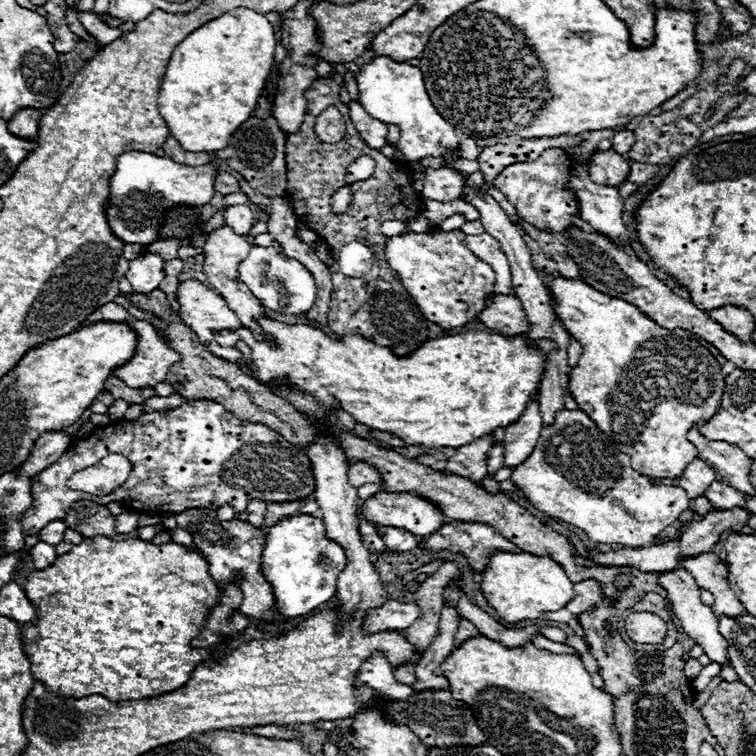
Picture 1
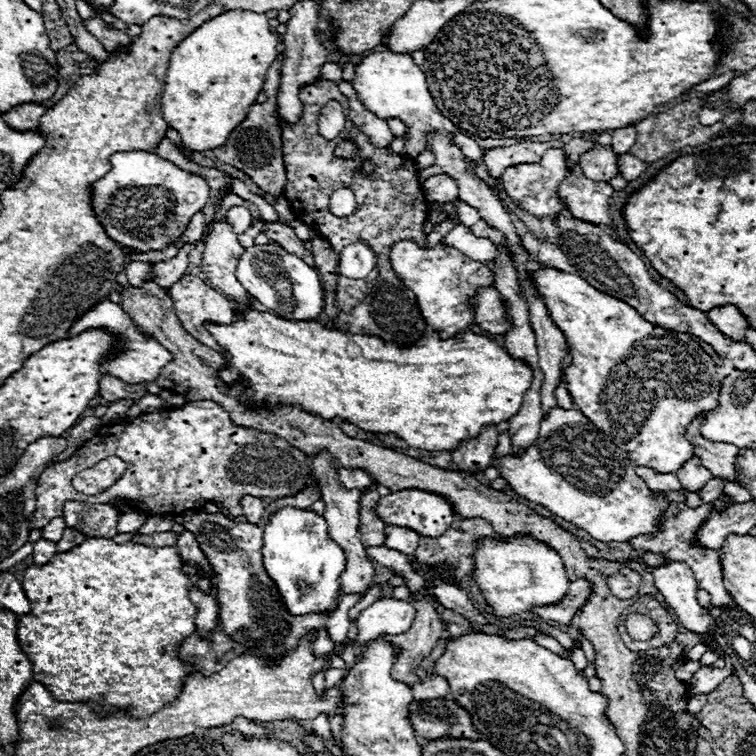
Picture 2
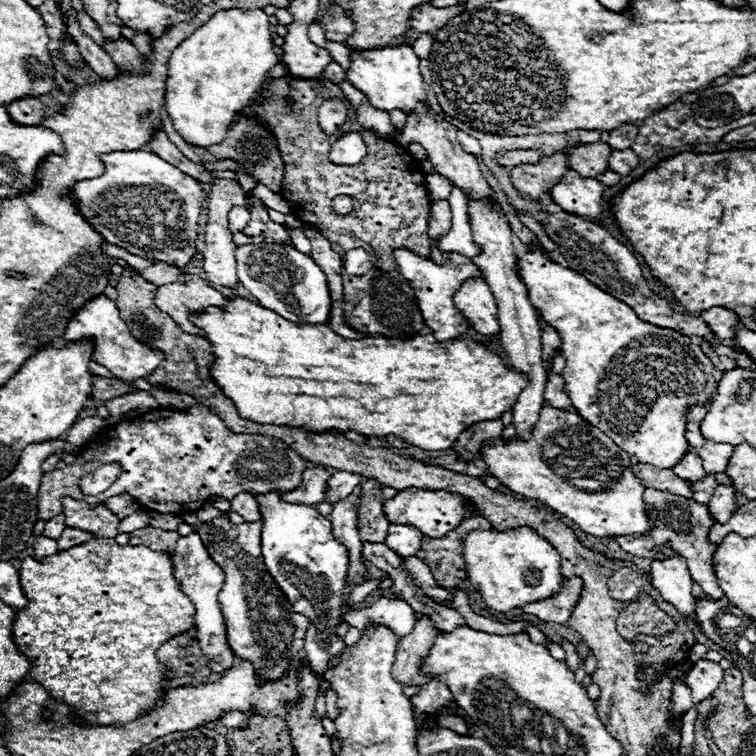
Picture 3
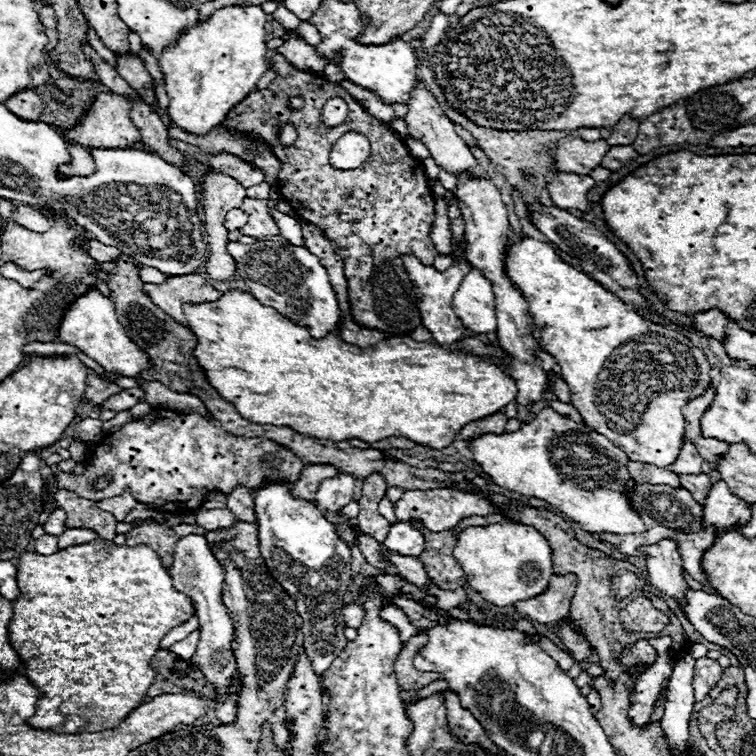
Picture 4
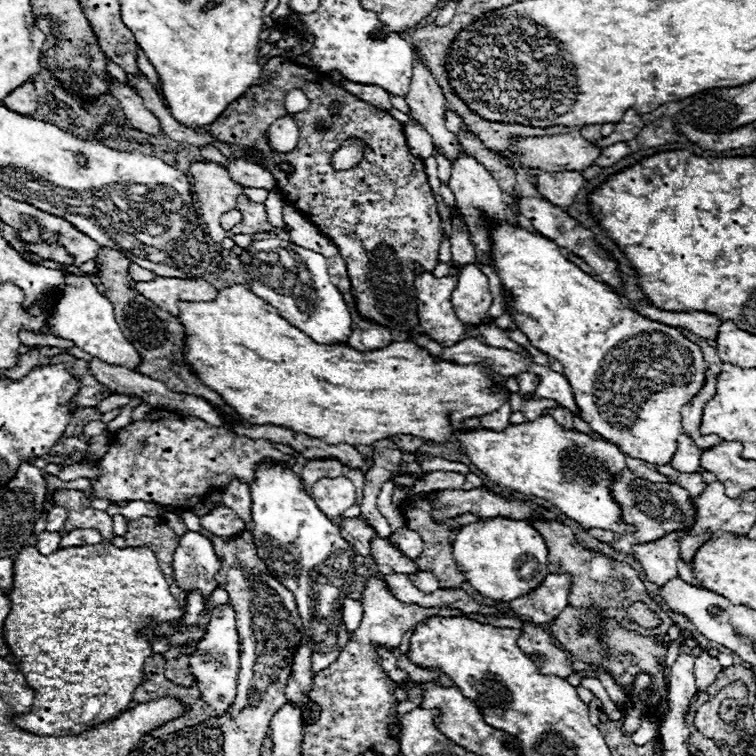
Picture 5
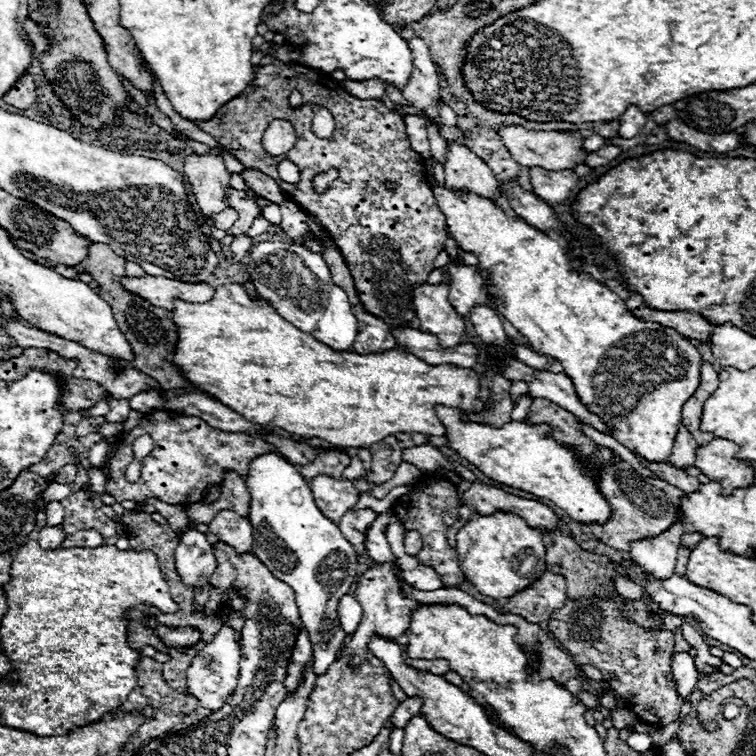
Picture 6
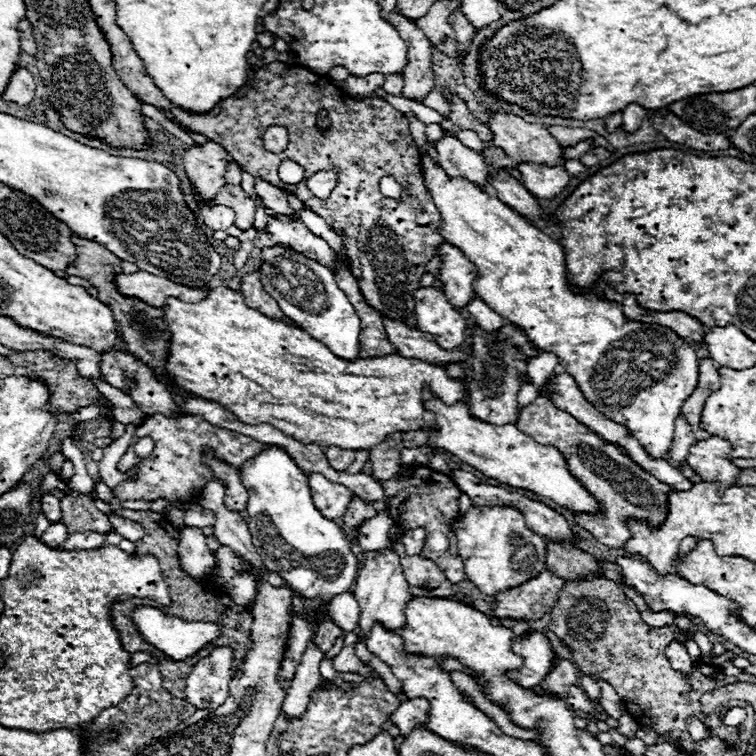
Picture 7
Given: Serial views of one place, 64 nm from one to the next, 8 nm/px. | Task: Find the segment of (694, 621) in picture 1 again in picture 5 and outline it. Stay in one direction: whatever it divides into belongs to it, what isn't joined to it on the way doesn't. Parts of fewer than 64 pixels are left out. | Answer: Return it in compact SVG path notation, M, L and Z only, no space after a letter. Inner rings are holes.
M670 532L662 536L662 540L634 546L634 558L642 564L646 578L658 586L678 576L678 556L678 532Z

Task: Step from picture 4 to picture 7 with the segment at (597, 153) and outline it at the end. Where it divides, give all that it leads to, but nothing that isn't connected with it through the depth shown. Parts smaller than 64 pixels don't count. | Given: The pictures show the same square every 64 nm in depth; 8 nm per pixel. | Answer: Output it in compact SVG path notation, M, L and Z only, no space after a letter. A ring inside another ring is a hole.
M488 112L488 124L494 132L494 146L502 148L510 158L520 162L546 162L548 166L564 164L560 154L564 148L556 144L552 134L540 126L508 112Z

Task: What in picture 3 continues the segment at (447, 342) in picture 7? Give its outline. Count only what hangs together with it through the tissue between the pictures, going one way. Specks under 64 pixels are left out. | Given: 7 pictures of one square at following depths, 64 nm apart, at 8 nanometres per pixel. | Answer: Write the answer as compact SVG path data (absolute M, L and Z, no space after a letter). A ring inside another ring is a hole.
M398 248L394 252L394 260L398 264L398 270L404 274L404 278L412 284L418 308L420 308L420 312L424 316L426 326L430 326L432 334L436 336L436 340L446 342L446 340L460 338L468 330L468 322L454 308L454 294L456 294L456 290L462 286L462 282L466 278L482 278L478 266L470 258L466 258L466 256L458 254L458 252L452 252L450 262L446 262L444 266L438 266L432 260L424 260L420 256L416 256L414 252L402 250L402 248Z

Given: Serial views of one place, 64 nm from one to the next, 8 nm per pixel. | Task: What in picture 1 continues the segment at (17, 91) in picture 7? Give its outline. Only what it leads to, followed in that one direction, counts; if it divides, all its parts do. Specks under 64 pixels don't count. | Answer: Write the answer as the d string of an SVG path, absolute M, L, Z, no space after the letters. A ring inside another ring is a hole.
M22 108L18 110L10 120L8 120L8 128L12 134L16 136L32 136L36 138L38 132L38 120L44 114L44 110L36 110L36 108Z

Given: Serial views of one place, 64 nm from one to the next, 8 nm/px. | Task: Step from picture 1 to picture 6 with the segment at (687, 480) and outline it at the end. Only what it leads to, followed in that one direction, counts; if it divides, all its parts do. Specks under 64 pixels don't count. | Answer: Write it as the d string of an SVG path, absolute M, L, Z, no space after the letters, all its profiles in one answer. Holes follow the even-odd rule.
M678 426L678 434L674 440L674 448L670 454L670 464L676 464L676 468L686 468L686 466L694 466L694 450L696 450L696 440L694 436L688 432L686 426Z

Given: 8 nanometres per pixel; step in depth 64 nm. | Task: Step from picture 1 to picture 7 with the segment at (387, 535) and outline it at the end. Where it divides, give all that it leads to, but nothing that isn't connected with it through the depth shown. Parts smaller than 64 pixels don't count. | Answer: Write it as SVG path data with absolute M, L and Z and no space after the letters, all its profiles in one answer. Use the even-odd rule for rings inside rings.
M414 528L414 530L404 530L404 552L408 556L418 556L422 554L426 542L426 532L424 528Z

